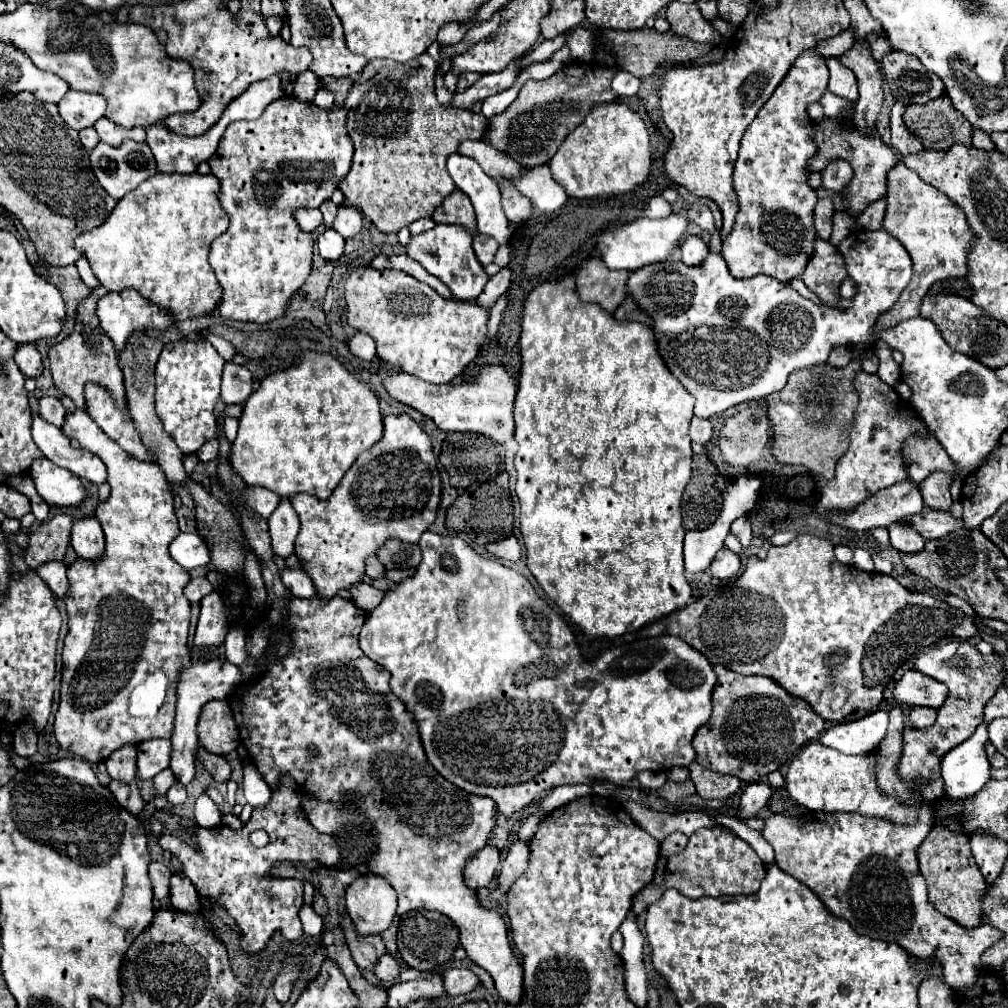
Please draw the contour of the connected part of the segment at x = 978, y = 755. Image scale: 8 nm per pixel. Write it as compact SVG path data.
M980 724L972 738L940 758L944 798L952 802L972 798L980 792L984 782L990 780L990 762L984 752L984 742L988 740L986 728L988 724Z

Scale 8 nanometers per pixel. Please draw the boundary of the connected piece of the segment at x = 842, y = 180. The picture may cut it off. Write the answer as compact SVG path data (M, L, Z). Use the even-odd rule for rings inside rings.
M832 160L820 172L820 176L822 176L822 188L832 190L832 192L840 192L852 180L852 168L848 166L848 162Z

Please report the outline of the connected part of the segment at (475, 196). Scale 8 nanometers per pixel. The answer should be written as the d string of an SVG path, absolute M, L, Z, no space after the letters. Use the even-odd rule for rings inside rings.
M452 154L446 170L456 186L470 196L474 210L486 210L486 214L476 214L476 218L502 218L500 188L482 168L478 168L478 164L474 164L472 158Z

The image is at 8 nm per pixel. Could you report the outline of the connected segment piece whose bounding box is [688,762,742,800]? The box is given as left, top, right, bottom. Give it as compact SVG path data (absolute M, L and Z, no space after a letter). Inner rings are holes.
M692 762L690 766L690 778L696 786L698 796L714 800L714 798L730 798L738 792L738 788L742 786L742 782L738 778L730 778L730 776L722 776L722 774L714 774L710 770L706 770L704 766L696 766L696 762Z

